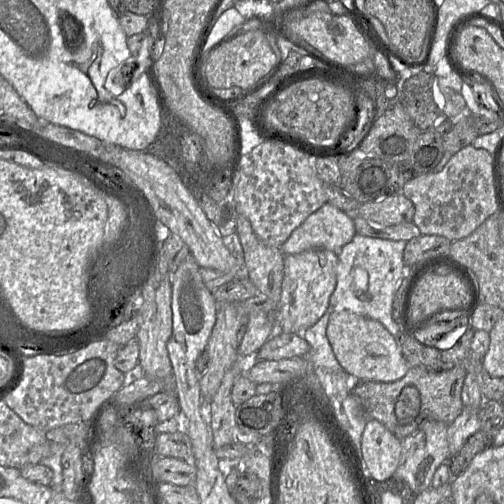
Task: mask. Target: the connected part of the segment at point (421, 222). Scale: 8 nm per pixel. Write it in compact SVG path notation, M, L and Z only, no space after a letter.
M466 146L452 155L441 171L408 180L402 193L414 205L413 223L422 234L439 235L451 241L463 239L498 211L495 154Z

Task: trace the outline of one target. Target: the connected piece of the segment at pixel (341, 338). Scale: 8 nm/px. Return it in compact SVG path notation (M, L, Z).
M349 310L334 311L326 333L337 361L352 379L394 382L410 369L398 340L377 320Z

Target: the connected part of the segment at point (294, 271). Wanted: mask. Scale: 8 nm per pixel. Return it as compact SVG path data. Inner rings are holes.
M310 249L284 256L284 278L276 311L277 331L301 334L327 311L336 288L338 254L326 249Z

